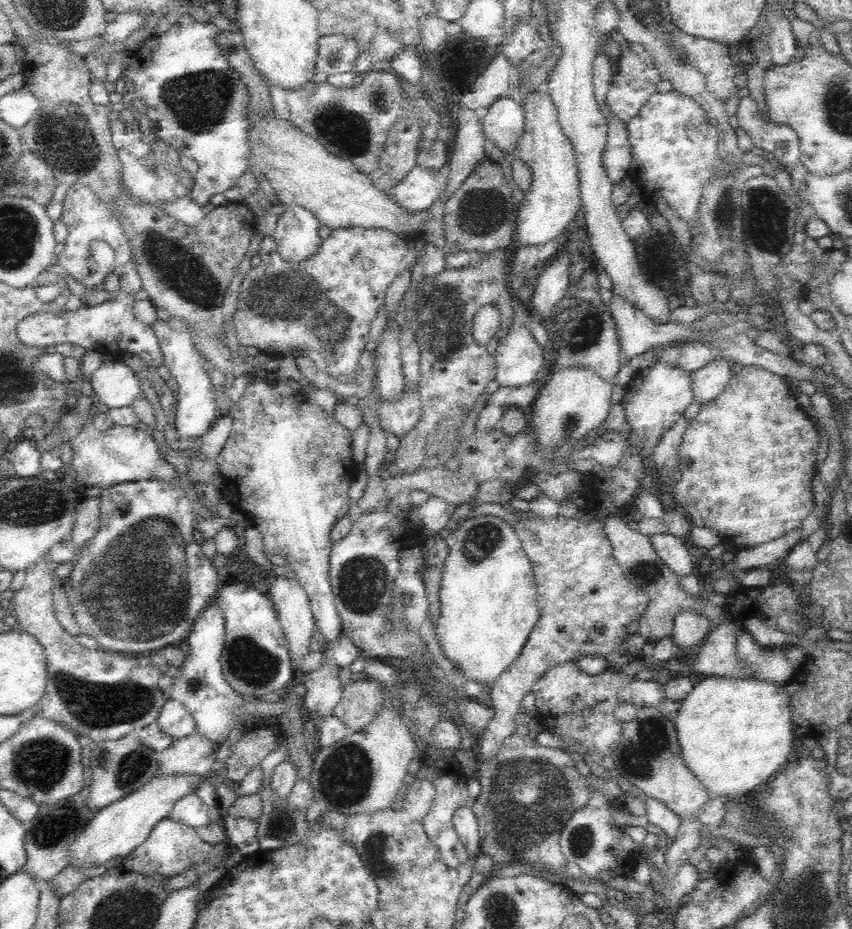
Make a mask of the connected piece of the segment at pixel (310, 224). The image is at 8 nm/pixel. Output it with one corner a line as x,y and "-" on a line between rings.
295,204
285,205
272,234
279,256
286,262
296,264
312,258
322,246
320,226
310,210

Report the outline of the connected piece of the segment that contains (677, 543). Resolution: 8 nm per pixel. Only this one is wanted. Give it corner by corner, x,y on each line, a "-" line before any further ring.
660,533
650,537
653,547
662,562
678,576
695,573
693,556
690,556
684,542
674,534

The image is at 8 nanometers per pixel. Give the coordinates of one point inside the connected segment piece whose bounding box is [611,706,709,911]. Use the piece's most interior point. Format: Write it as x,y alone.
649,756

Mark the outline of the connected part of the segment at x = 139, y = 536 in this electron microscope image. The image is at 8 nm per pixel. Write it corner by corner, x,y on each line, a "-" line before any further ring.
164,480
114,484
108,490
102,490
99,497
98,532
82,546
72,563
73,570
62,582
79,632
94,637
100,649
121,654
142,652
150,655
165,646
186,641
194,620
219,590
213,559
206,557
194,540
194,526
198,523
201,506
196,505
182,487

